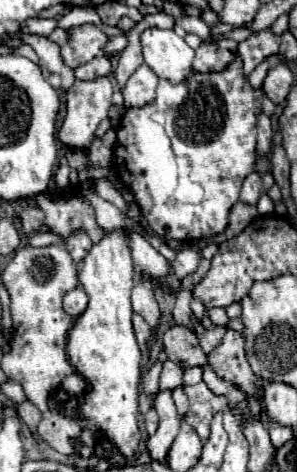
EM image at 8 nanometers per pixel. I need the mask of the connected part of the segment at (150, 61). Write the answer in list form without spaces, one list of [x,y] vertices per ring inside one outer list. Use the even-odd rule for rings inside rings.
[[[146,29],[142,33],[144,63],[162,79],[170,83],[182,83],[192,75],[194,49],[178,37],[172,29]]]

